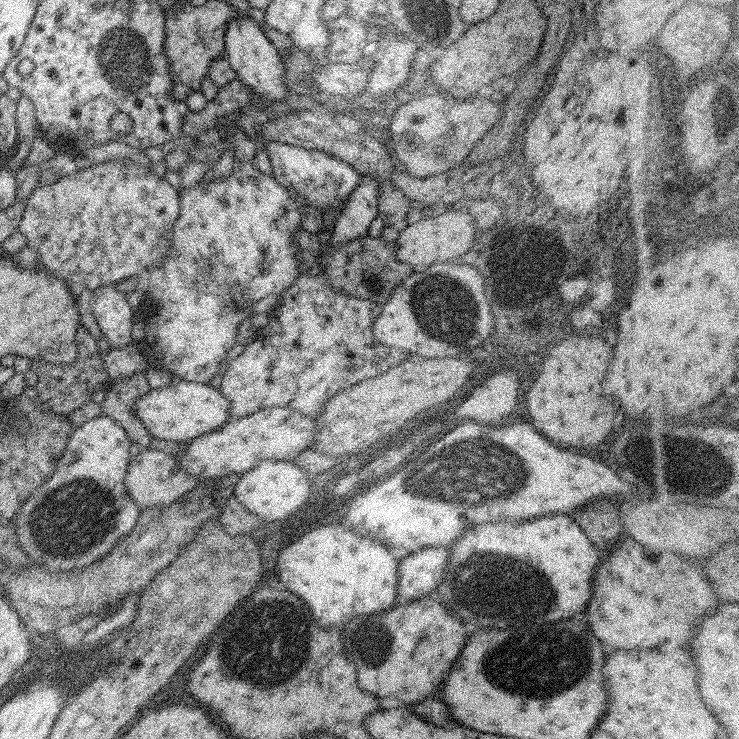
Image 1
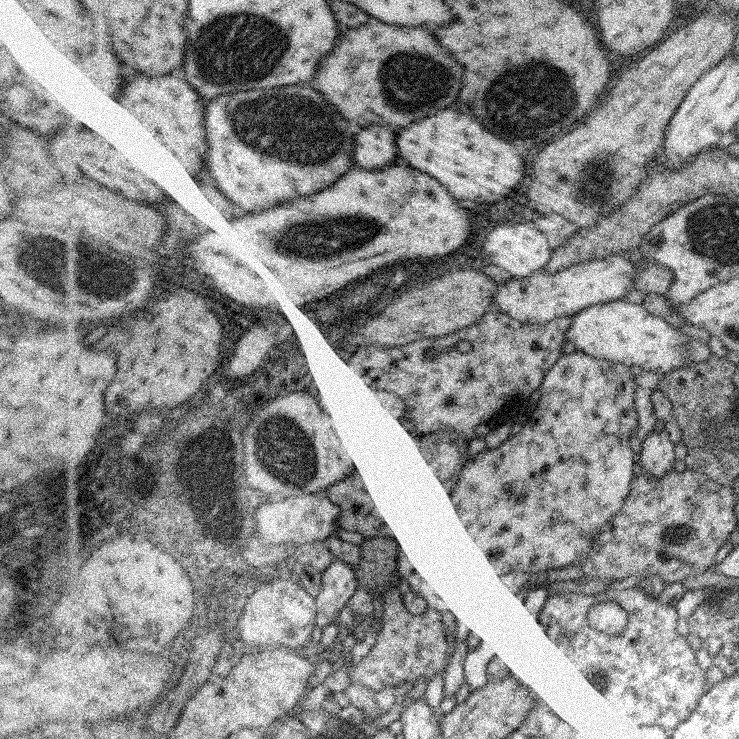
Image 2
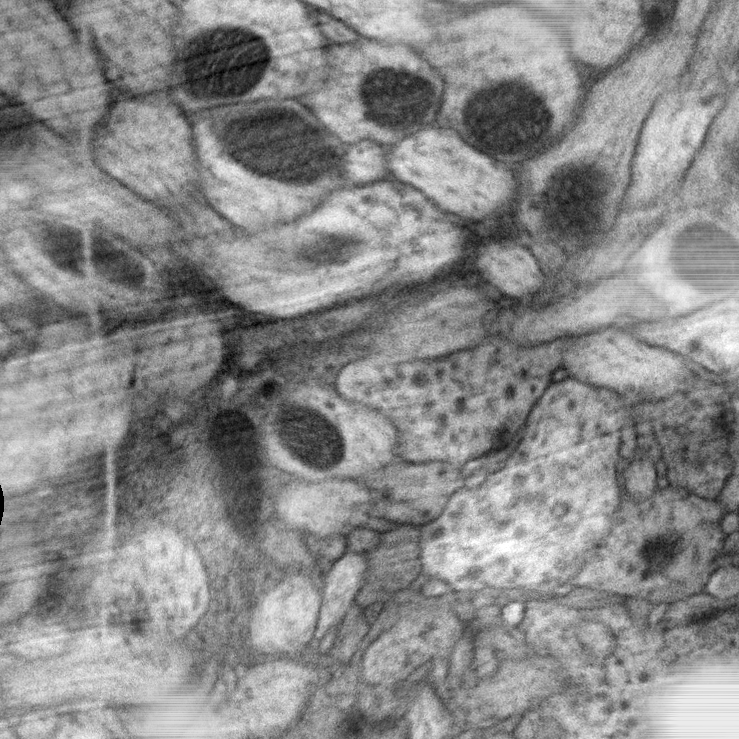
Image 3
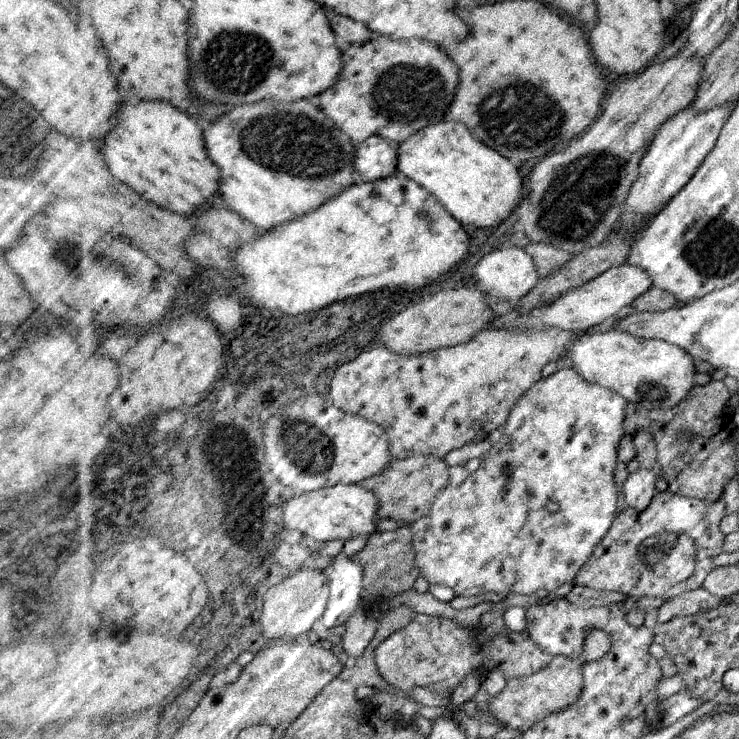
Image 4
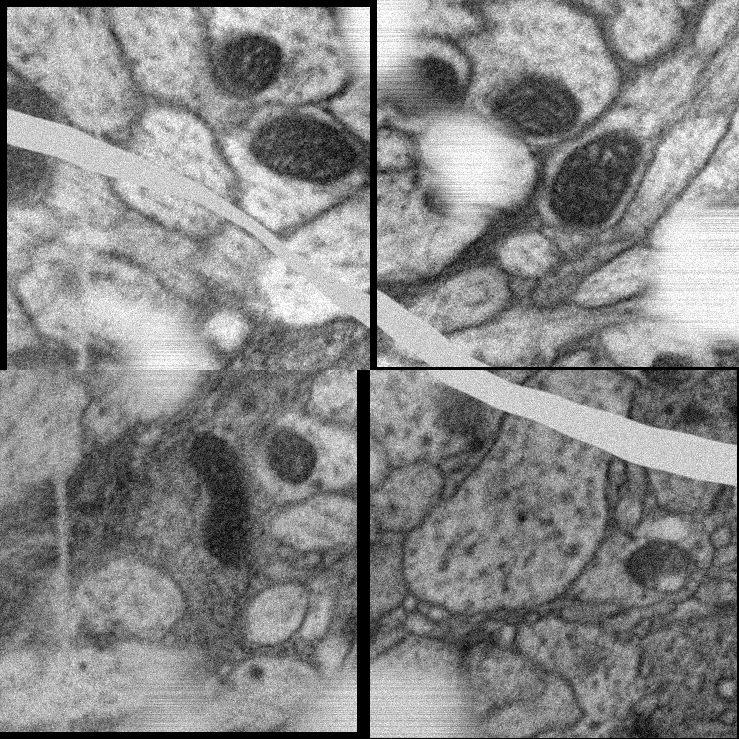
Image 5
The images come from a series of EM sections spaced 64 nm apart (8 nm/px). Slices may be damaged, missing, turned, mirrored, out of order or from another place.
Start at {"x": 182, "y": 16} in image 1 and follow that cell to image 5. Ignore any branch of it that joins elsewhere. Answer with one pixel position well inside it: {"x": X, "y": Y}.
{"x": 557, "y": 710}

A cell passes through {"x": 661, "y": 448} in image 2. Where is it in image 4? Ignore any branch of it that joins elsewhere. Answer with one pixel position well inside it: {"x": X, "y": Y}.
{"x": 639, "y": 489}

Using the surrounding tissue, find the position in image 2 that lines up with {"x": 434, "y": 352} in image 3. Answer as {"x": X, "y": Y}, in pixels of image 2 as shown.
{"x": 441, "y": 330}

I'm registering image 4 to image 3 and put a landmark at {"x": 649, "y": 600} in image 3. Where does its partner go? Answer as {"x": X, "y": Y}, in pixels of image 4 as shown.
{"x": 645, "y": 596}

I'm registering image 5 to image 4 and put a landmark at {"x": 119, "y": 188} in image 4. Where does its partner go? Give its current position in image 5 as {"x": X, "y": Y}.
{"x": 119, "y": 207}

